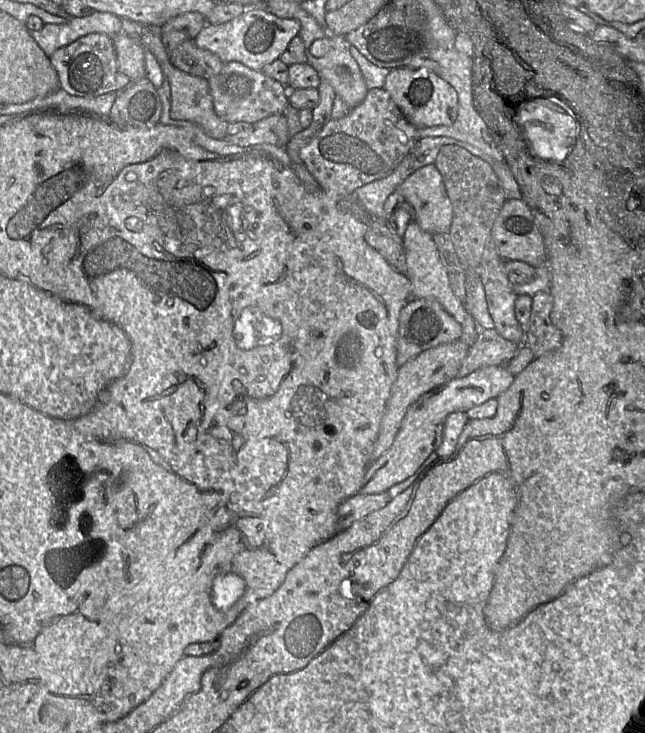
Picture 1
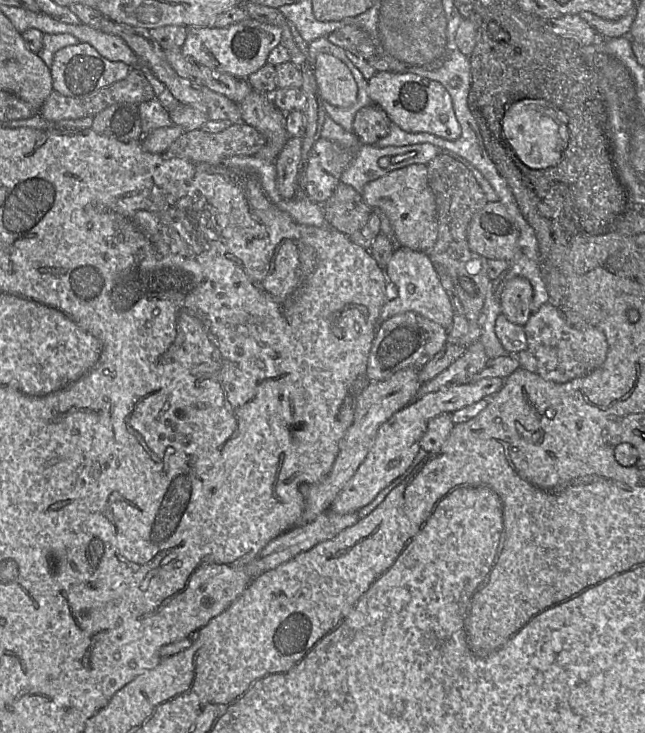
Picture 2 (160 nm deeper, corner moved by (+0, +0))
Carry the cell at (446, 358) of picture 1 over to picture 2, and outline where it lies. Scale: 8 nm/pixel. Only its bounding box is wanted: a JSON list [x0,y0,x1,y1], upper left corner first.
[296,368,422,526]

